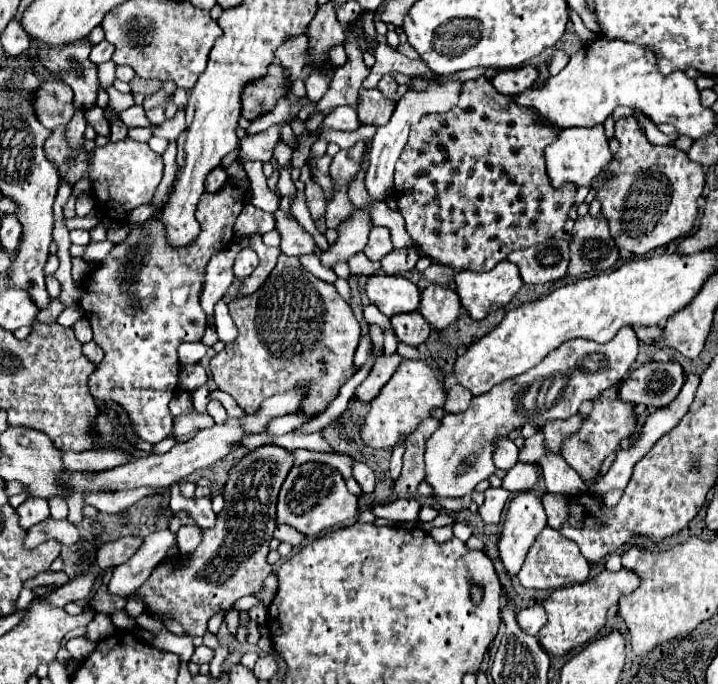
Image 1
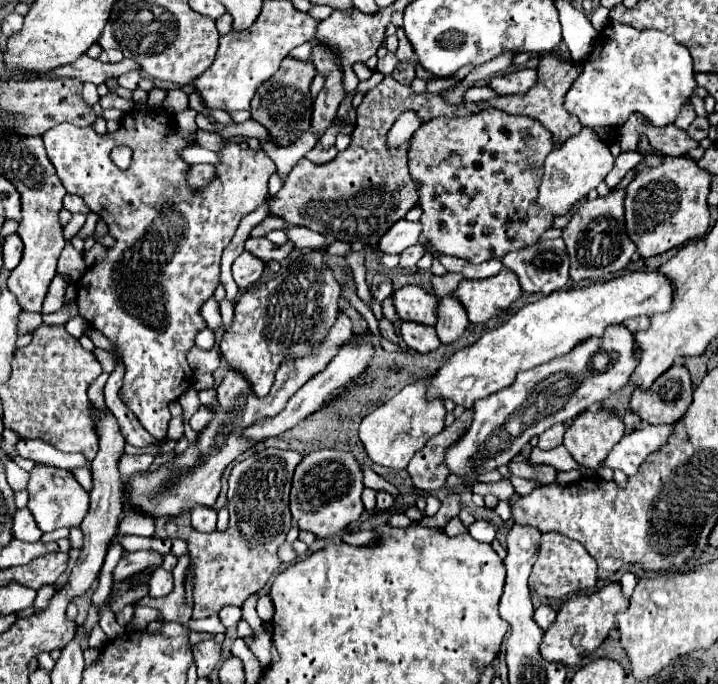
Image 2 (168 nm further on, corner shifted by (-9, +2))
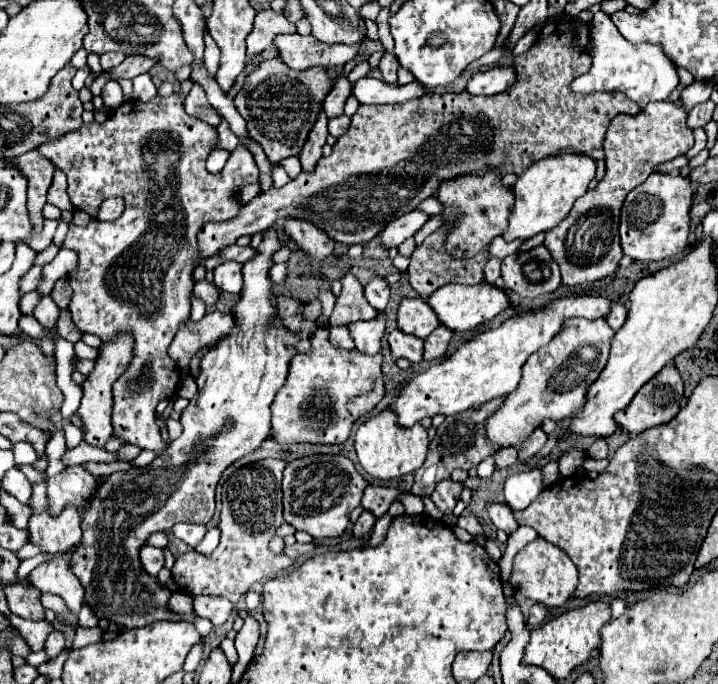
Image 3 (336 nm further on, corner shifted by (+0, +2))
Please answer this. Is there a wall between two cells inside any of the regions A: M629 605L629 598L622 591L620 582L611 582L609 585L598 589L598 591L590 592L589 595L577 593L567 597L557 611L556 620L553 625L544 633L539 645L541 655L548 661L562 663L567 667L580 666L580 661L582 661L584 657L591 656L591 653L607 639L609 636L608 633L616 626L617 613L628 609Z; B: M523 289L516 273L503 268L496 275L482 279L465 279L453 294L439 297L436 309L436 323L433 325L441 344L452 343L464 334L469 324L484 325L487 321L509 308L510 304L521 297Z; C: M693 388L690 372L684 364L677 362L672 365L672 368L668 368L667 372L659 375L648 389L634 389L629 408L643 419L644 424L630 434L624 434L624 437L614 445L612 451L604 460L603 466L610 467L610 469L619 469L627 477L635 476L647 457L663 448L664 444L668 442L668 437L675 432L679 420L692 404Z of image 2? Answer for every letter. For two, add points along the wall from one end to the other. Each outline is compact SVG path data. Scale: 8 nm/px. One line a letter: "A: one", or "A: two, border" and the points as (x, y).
A: one
B: two, border (453, 293), (465, 309), (469, 323)
C: two, border (678, 420), (657, 424), (644, 423)

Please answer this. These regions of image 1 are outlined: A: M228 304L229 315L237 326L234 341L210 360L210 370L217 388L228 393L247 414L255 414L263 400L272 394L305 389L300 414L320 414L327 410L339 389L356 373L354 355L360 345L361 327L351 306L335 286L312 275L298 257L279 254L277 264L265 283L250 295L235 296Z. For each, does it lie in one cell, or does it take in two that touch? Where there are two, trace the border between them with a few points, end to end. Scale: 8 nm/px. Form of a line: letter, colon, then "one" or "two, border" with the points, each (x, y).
A: one

